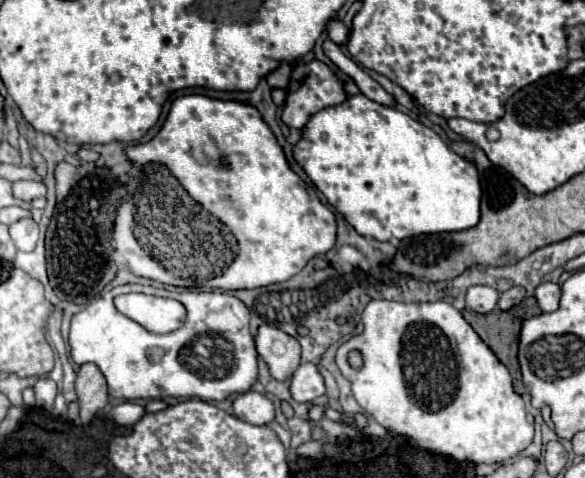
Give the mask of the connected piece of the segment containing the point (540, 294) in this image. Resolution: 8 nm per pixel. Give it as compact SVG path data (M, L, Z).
M541 282L535 288L535 298L537 304L543 312L553 312L559 308L559 298L561 298L561 288L555 282Z

